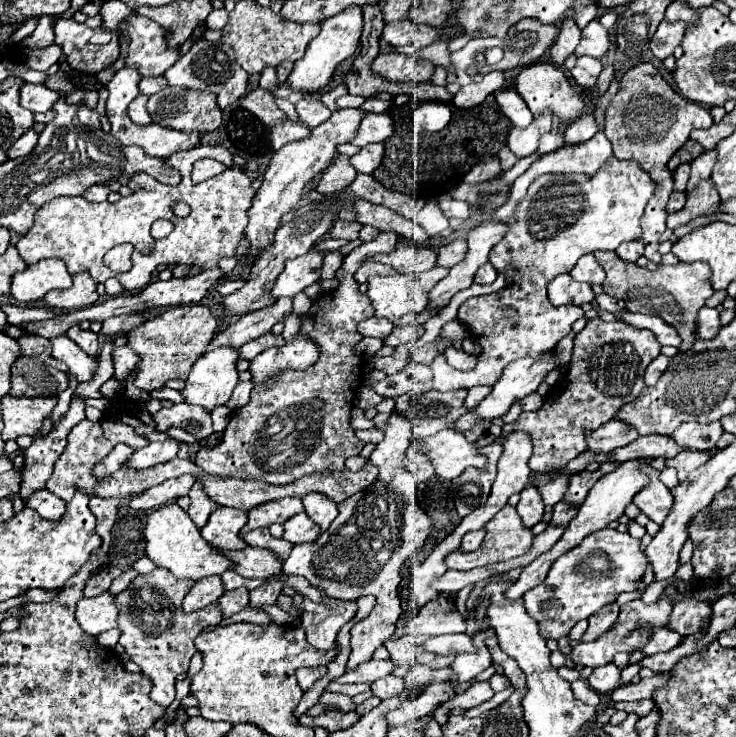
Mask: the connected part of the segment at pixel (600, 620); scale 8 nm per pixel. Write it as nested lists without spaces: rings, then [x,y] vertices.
[[[614,603],[614,605],[604,607],[602,611],[594,613],[594,615],[590,617],[590,627],[588,627],[586,635],[584,635],[580,641],[592,641],[592,639],[600,637],[604,631],[608,631],[610,625],[616,623],[616,619],[618,619],[618,611],[620,611],[620,607]]]

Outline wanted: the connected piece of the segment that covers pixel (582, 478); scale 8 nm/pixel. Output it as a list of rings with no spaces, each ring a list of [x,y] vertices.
[[[606,461],[606,463],[600,463],[600,467],[598,467],[594,473],[590,473],[590,471],[580,471],[576,477],[572,477],[570,487],[568,487],[568,493],[566,493],[564,499],[566,499],[568,503],[574,503],[574,505],[584,503],[588,491],[594,487],[594,483],[596,483],[602,475],[610,473],[612,469],[616,469],[616,465],[620,465],[620,463],[618,463],[618,461]]]

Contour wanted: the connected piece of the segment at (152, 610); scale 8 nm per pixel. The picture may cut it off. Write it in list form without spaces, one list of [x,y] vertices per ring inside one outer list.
[[[154,569],[148,575],[138,575],[124,593],[118,593],[114,597],[114,603],[118,607],[118,619],[116,627],[120,629],[120,645],[130,655],[130,659],[146,673],[154,687],[150,697],[160,705],[170,705],[174,701],[174,683],[180,673],[186,673],[190,667],[190,659],[196,653],[194,637],[210,627],[218,625],[222,621],[220,605],[214,601],[212,605],[206,605],[204,609],[198,609],[196,613],[184,613],[182,611],[182,599],[188,595],[188,591],[194,587],[196,581],[178,581],[168,573],[168,569]]]

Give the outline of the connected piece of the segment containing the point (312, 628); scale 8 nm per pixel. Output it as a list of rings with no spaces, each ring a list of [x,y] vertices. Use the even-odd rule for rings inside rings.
[[[324,597],[322,603],[314,603],[310,599],[304,599],[302,603],[302,617],[300,625],[306,631],[308,643],[312,643],[316,649],[330,651],[336,645],[336,635],[344,623],[348,623],[356,611],[356,601],[340,601]]]

